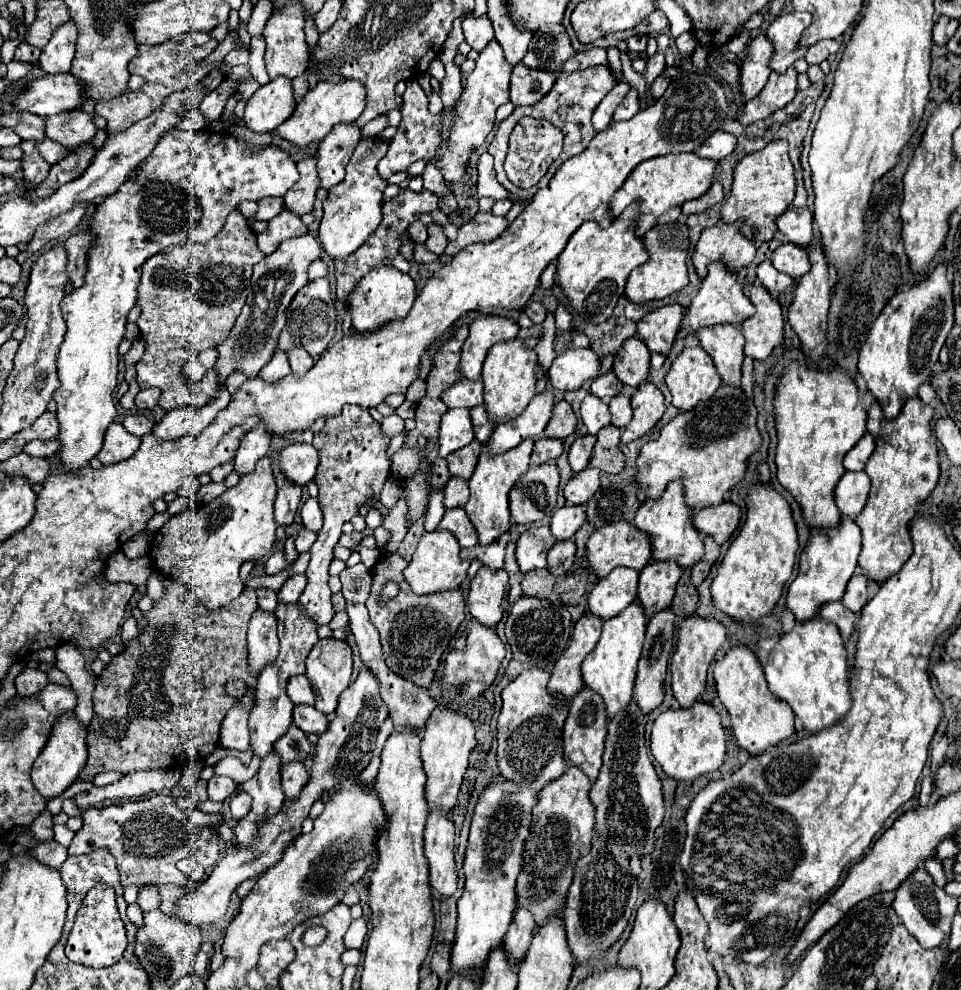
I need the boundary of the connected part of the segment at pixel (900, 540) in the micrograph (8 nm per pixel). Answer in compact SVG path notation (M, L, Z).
M919 396L909 398L899 416L889 420L883 416L877 402L869 408L867 430L875 436L875 452L865 464L865 472L871 478L871 492L863 512L857 516L857 526L861 528L861 554L859 566L869 580L887 580L901 570L913 552L913 542L909 534L911 520L917 514L921 502L933 492L939 480L939 456L937 440L931 432L933 408L925 404Z

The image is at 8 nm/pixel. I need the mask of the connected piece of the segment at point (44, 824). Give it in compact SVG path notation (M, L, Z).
M45 808L41 814L33 820L31 832L35 834L37 840L51 840L53 838L53 814Z

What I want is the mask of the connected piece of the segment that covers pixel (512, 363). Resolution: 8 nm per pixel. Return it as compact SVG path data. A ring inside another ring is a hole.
M509 340L507 344L495 344L483 362L481 382L483 382L483 406L493 424L501 424L517 418L531 398L535 396L535 364L537 354L523 348L521 340Z

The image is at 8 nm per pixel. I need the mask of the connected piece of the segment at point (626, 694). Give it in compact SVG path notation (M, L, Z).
M635 602L633 606L627 606L617 618L603 622L603 632L595 650L589 652L581 664L583 686L601 694L605 702L607 718L613 718L619 710L623 710L631 702L631 684L635 682L635 664L643 648L645 626L647 626L647 616L643 616L641 604Z

